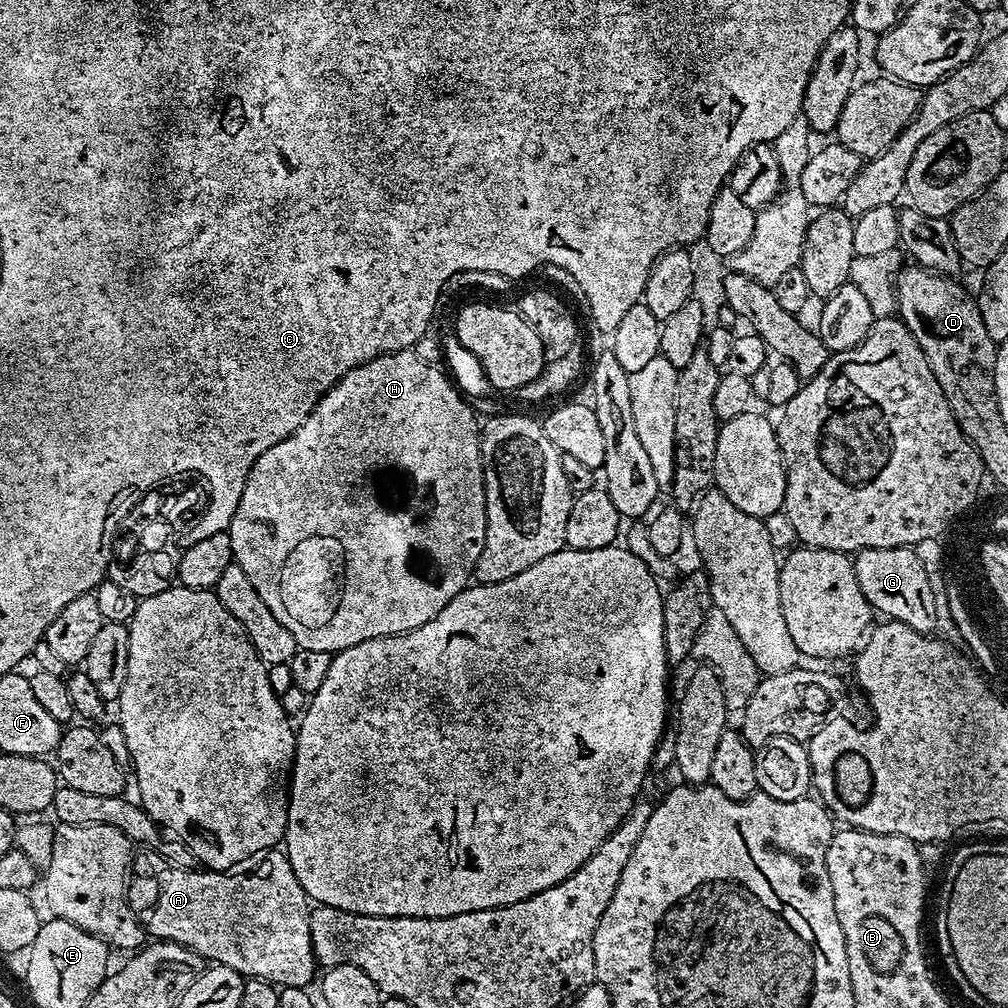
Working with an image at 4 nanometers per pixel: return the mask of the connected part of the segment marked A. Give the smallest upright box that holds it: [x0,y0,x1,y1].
[128,850,318,988]

